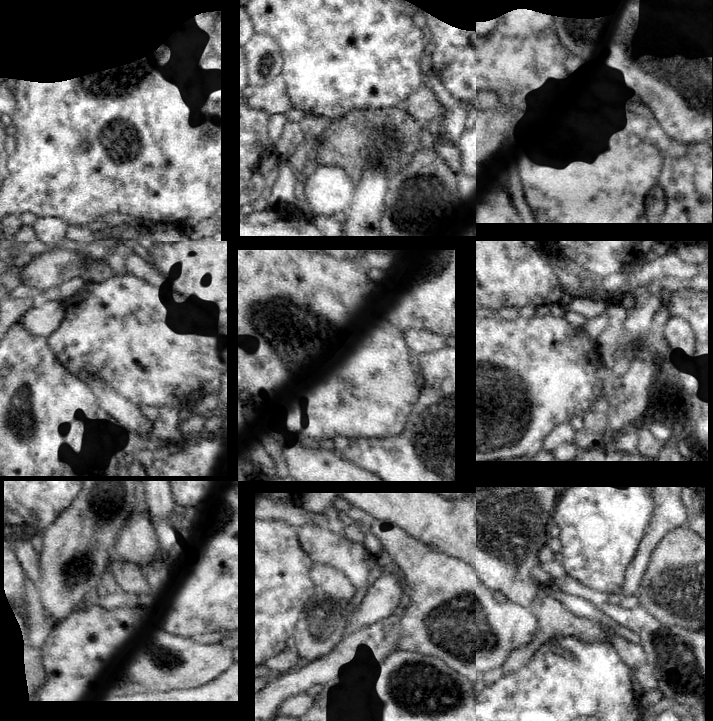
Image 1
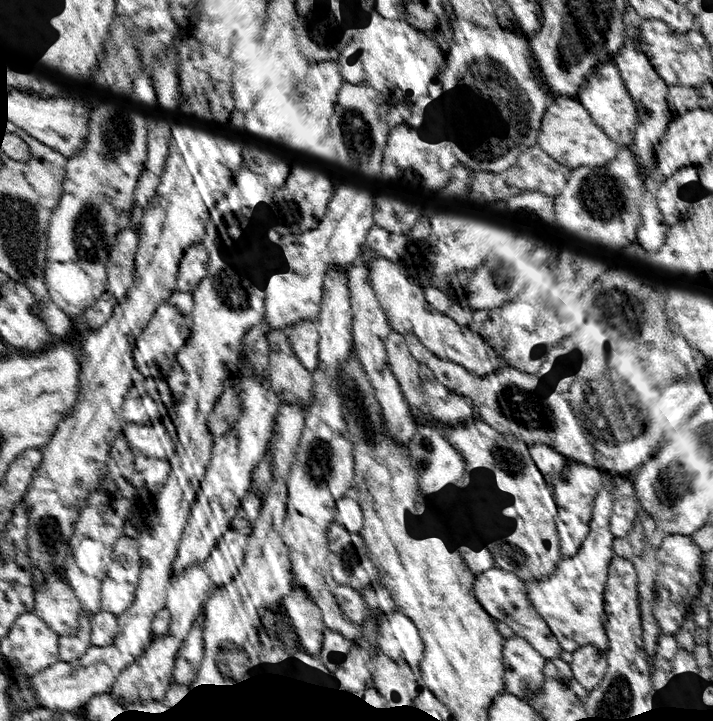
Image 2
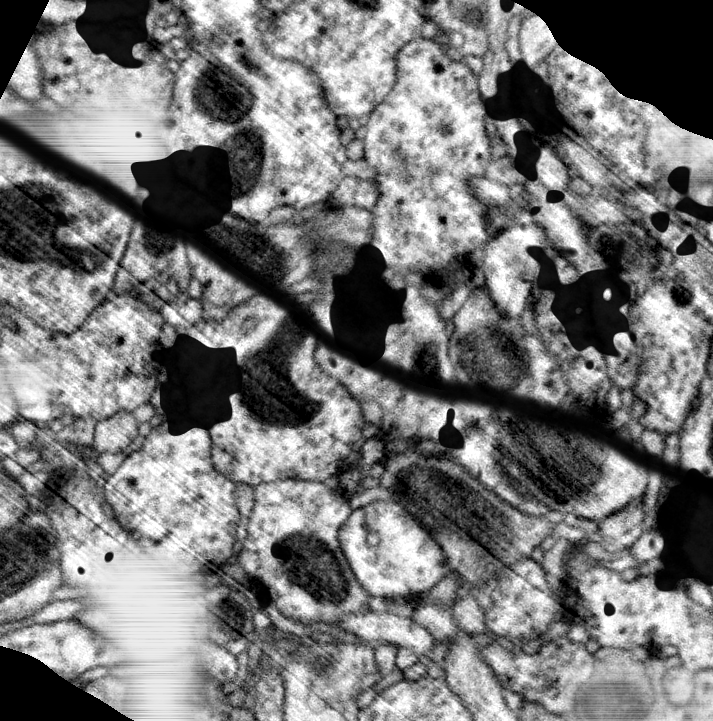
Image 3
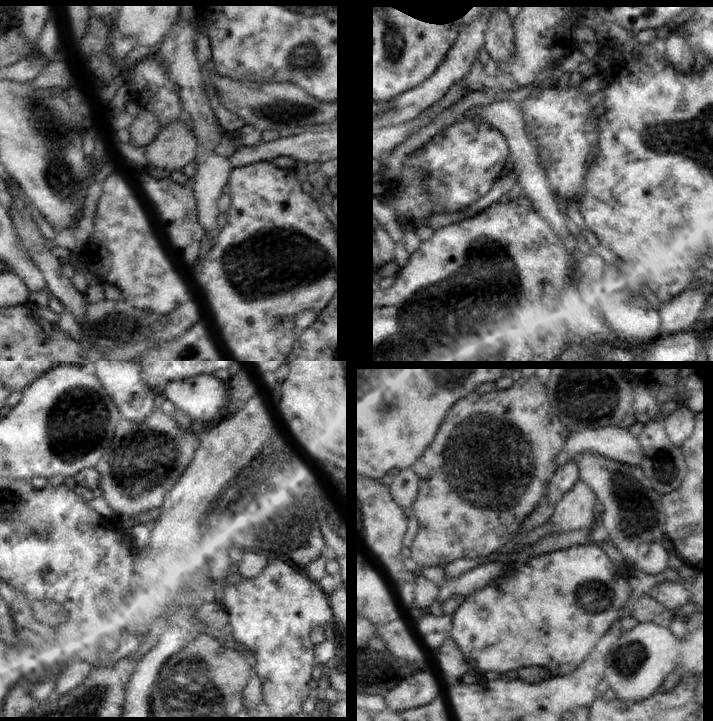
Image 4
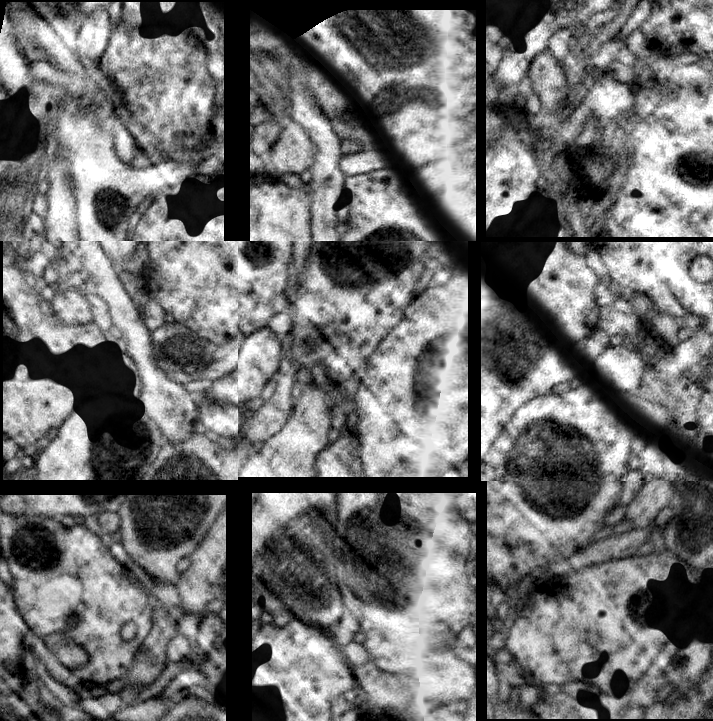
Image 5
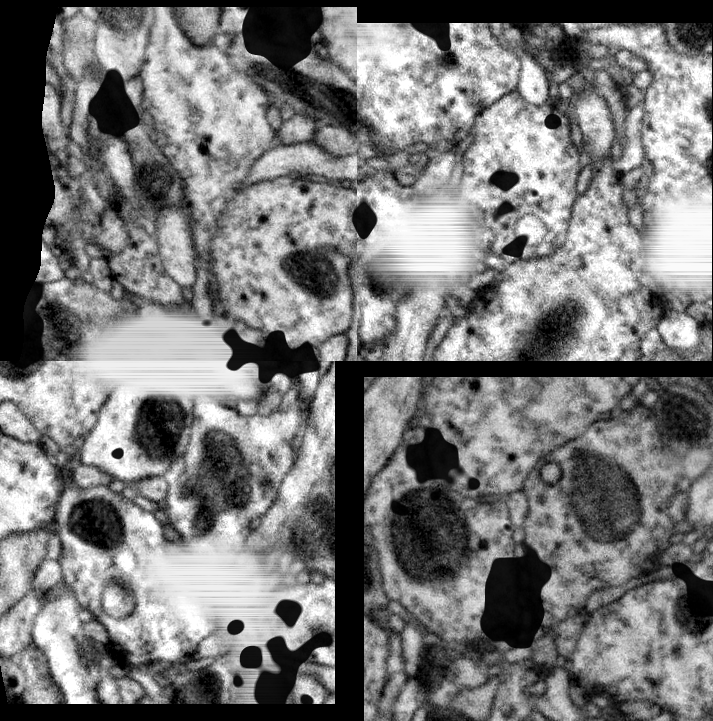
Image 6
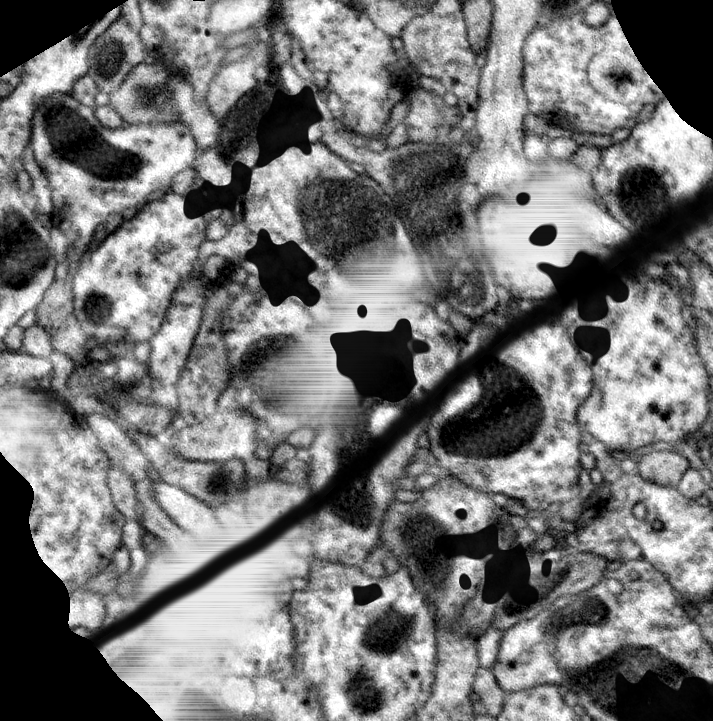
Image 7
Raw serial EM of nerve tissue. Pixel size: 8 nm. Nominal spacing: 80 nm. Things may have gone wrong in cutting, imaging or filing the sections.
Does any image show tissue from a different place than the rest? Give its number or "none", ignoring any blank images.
2

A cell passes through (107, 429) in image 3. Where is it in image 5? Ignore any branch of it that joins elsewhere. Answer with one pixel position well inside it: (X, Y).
(293, 152)

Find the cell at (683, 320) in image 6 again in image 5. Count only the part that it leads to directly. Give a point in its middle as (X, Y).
(624, 370)

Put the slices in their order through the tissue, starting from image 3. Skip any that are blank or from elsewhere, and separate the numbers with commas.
3, 7, 4, 5, 1, 6

